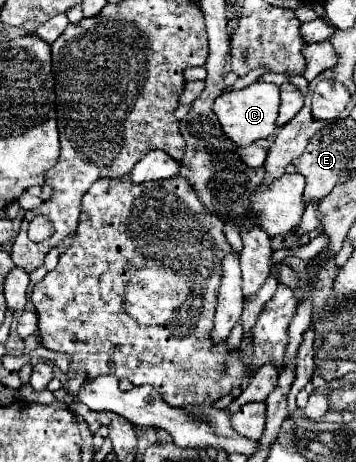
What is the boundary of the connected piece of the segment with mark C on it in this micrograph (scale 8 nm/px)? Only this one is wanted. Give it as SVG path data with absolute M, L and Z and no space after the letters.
M255 81L253 85L241 89L241 91L227 91L223 97L215 99L213 111L223 127L223 133L235 143L235 145L251 145L259 139L267 139L275 133L275 119L279 111L279 87L263 81Z

